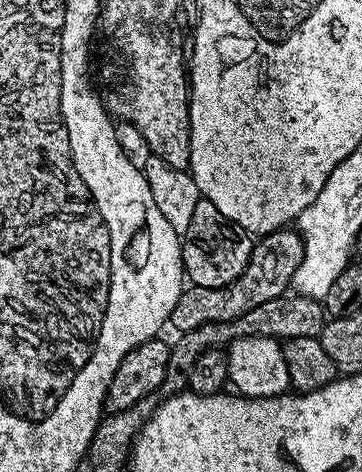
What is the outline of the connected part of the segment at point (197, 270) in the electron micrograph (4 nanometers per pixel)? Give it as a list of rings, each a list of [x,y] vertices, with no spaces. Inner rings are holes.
[[[200,199],[193,210],[193,219],[189,222],[189,230],[181,234],[183,246],[183,270],[186,279],[197,286],[229,286],[245,270],[251,257],[253,240],[243,229],[229,222],[213,206],[213,202]]]

